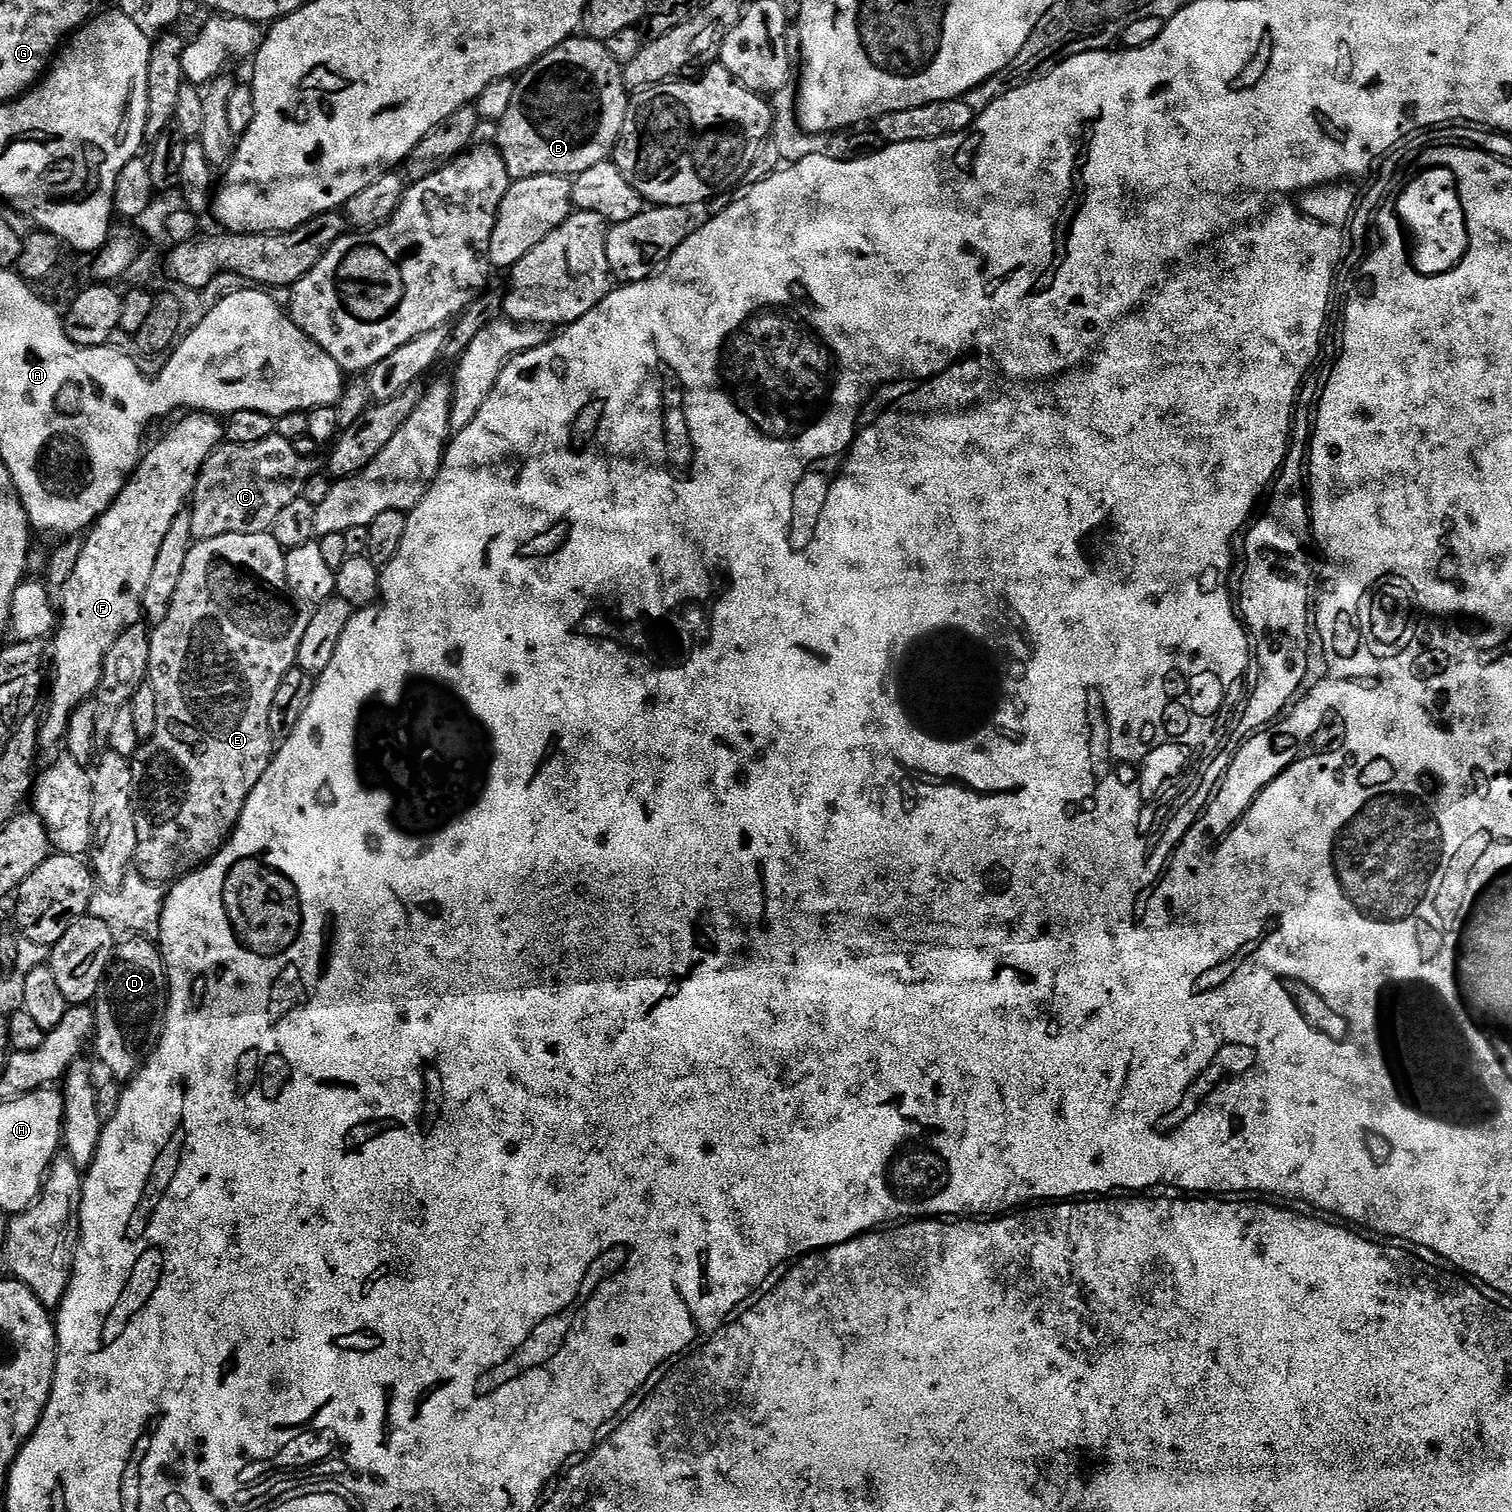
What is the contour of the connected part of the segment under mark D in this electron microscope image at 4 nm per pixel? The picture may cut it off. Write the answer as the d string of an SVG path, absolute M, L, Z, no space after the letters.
M124 938L116 945L108 975L94 1001L96 1039L94 1052L117 1081L127 1082L143 1068L160 1044L168 1013L168 971L164 955L148 938Z

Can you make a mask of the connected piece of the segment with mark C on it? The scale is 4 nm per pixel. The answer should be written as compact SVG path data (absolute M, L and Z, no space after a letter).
M277 435L253 444L221 443L220 447L208 457L202 466L199 478L196 479L196 491L193 492L190 501L193 537L196 540L209 540L235 532L269 531L274 518L278 518L284 507L290 506L290 502L301 499L303 492L300 491L308 480L308 463L293 441L284 440Z

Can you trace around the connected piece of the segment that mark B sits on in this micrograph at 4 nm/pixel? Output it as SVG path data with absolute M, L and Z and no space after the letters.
M577 34L570 40L562 41L557 48L550 50L542 58L538 58L529 68L519 73L516 80L514 98L510 98L510 107L506 114L499 120L499 128L495 138L495 147L500 149L502 158L506 162L506 170L513 181L534 178L535 175L560 175L574 178L579 172L590 170L590 166L598 166L598 162L609 159L616 151L616 144L620 140L620 131L628 113L630 89L624 84L624 70L618 61L610 54L607 43L590 40L583 34Z

